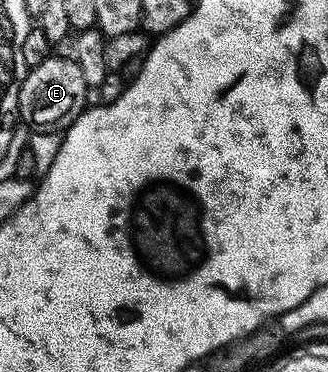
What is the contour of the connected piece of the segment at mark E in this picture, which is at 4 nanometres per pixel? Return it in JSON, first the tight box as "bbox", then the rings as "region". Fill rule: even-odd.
{"bbox":[17,56,87,133],"region":[[[53,56],[50,60],[35,65],[34,68],[32,65],[26,71],[17,99],[20,123],[38,132],[60,133],[85,111],[87,107],[85,93],[87,93],[87,87],[83,72],[73,58],[60,60],[59,57]]]}

